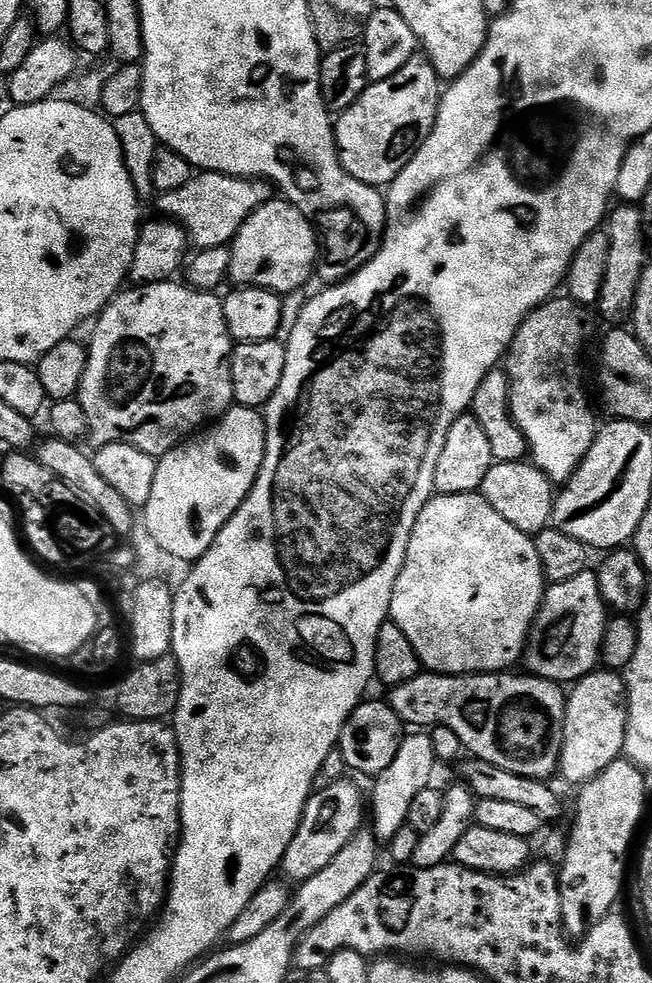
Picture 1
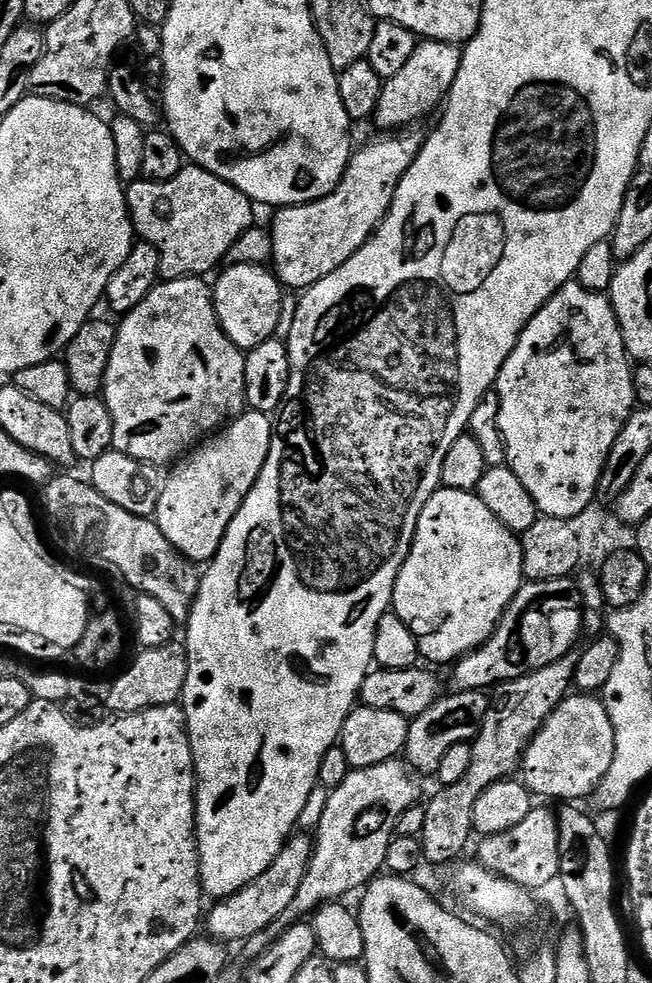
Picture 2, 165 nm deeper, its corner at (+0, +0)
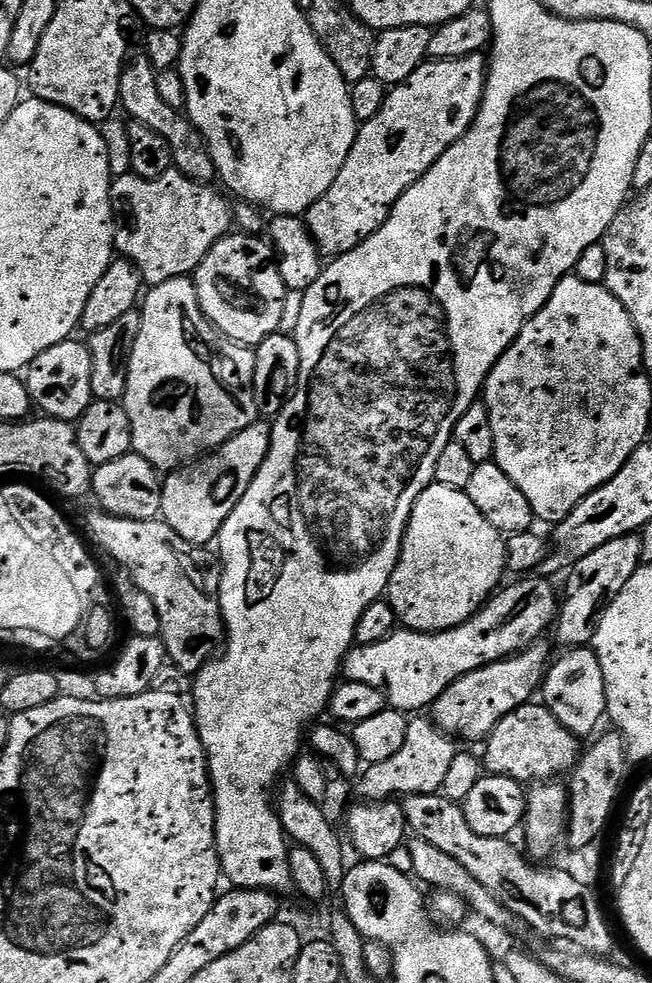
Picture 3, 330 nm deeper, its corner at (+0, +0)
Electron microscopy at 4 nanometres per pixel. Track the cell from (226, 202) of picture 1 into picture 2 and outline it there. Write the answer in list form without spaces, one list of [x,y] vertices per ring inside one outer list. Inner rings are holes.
[[[185,166],[179,174],[167,182],[143,178],[131,181],[127,185],[126,195],[128,214],[132,218],[135,235],[143,243],[158,250],[160,275],[164,280],[177,280],[187,276],[204,278],[209,275],[207,272],[215,273],[225,263],[230,246],[234,246],[234,242],[238,242],[238,238],[242,238],[246,230],[254,227],[255,220],[252,219],[256,216],[255,210],[257,211],[254,201],[246,194],[242,194],[242,190],[230,186],[230,182],[222,182],[222,178],[195,166]]]

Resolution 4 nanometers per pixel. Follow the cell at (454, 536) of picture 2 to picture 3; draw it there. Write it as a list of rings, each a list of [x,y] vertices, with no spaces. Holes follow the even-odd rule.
[[[433,482],[414,502],[386,599],[405,629],[445,632],[462,626],[492,599],[507,566],[505,533],[482,518],[482,510],[470,502],[465,489]]]

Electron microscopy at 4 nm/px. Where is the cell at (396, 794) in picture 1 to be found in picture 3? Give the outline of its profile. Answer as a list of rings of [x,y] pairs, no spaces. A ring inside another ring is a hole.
[[[544,642],[531,644],[515,656],[507,656],[504,660],[487,664],[458,678],[430,705],[430,719],[436,727],[453,738],[461,741],[487,741],[494,726],[498,726],[498,722],[502,722],[506,714],[529,703],[535,697],[532,695],[541,691],[549,667],[548,648]]]

